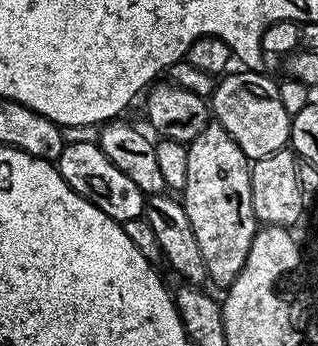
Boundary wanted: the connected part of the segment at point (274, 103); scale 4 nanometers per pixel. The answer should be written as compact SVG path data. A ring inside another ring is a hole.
M236 69L225 74L213 86L210 100L210 115L220 124L226 133L242 149L249 161L270 157L270 153L278 153L278 149L289 146L292 137L292 116L288 115L282 105L282 97L278 97L279 82L264 75L263 70L250 71Z

